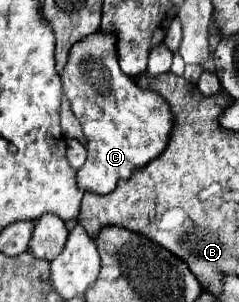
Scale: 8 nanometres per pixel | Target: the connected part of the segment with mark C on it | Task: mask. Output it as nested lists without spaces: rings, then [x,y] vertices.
[[[96,31],[74,43],[60,73],[64,95],[88,139],[88,159],[78,171],[78,187],[92,193],[110,193],[118,179],[128,179],[136,167],[158,157],[172,129],[172,113],[166,101],[152,91],[140,89],[118,65],[116,35]]]

